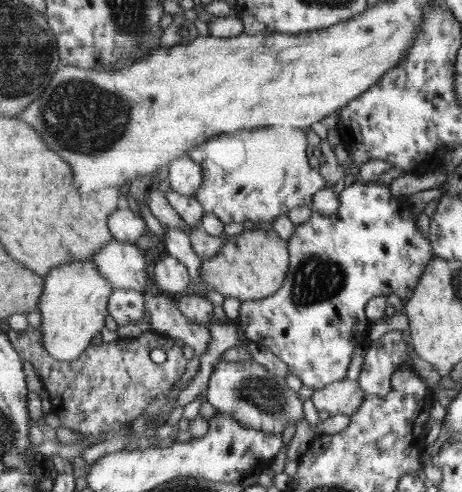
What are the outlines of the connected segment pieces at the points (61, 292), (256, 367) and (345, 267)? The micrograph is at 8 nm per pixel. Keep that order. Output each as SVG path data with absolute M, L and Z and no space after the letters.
M96 258L73 261L52 270L40 304L41 328L48 352L64 361L80 358L91 346L92 340L107 328L111 296L115 290L115 286L100 273Z
M240 361L219 363L211 378L208 400L221 414L231 414L244 426L264 429L272 434L282 434L290 424L306 418L300 394L287 386L285 378L272 374L260 361L256 364Z
M356 182L349 187L341 187L342 206L338 210L338 214L334 216L326 216L320 212L314 211L309 222L297 226L294 238L289 241L291 246L292 266L290 274L288 274L287 282L284 283L282 289L274 296L263 298L262 300L243 301L241 315L237 318L238 324L247 335L247 338L262 346L266 346L269 350L274 351L284 362L290 365L291 372L299 377L304 385L314 388L315 390L326 388L328 385L338 381L344 381L348 378L350 372L350 364L352 357L357 348L361 344L366 343L369 338L372 320L367 315L368 303L376 297L388 297L391 292L397 294L402 302L408 300L414 292L415 286L419 283L420 278L424 274L424 270L435 257L432 242L428 242L418 230L416 230L416 220L412 218L410 210L400 210L400 202L390 194L390 188L387 184L376 184L374 182Z

